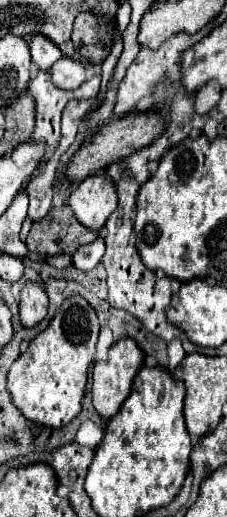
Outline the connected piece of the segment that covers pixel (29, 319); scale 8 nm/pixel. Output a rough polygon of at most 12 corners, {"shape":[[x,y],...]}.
{"shape":[[28,281],[20,291],[24,327],[38,325],[48,309],[44,285]]}

